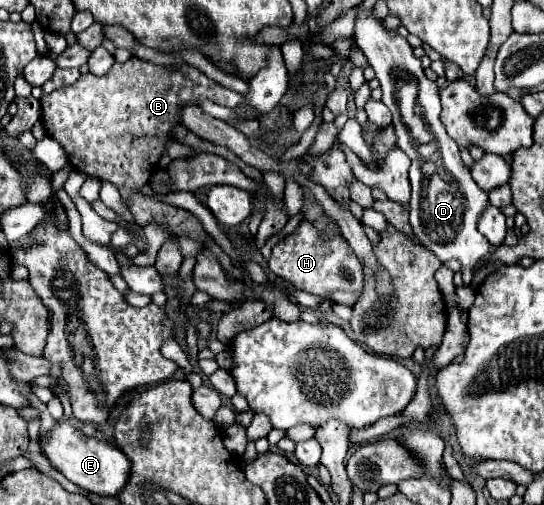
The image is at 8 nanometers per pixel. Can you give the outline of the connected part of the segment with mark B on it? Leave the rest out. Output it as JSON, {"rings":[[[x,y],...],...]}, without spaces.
{"rings":[[[131,57],[127,63],[115,63],[101,77],[85,73],[79,81],[75,81],[75,85],[41,95],[39,101],[43,109],[43,125],[49,137],[59,141],[65,149],[69,163],[89,177],[115,183],[121,197],[131,199],[129,211],[139,227],[157,223],[177,233],[177,237],[181,235],[201,243],[205,249],[215,253],[227,274],[243,280],[241,270],[234,267],[230,257],[213,241],[213,237],[205,233],[201,221],[193,213],[139,195],[139,189],[153,175],[157,161],[165,155],[165,141],[169,139],[171,125],[179,121],[179,105],[185,105],[187,101],[199,103],[203,97],[231,109],[243,105],[241,93],[217,85],[193,65],[181,63],[181,69],[175,69]]]}

